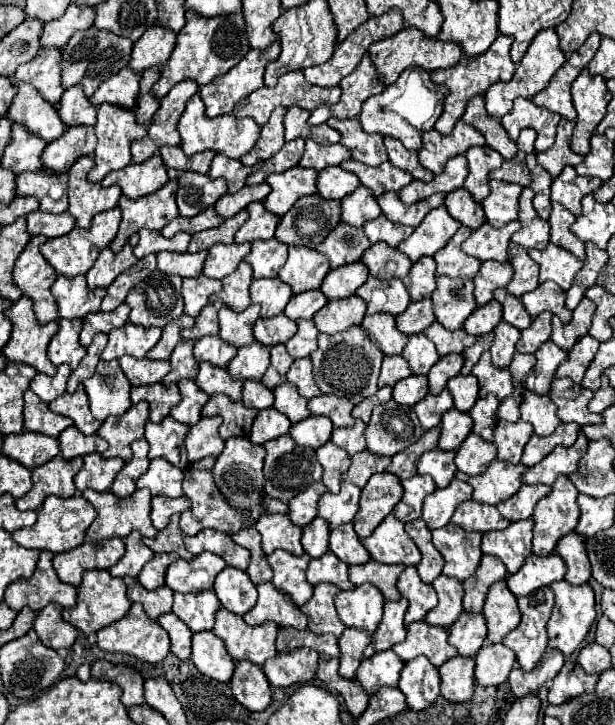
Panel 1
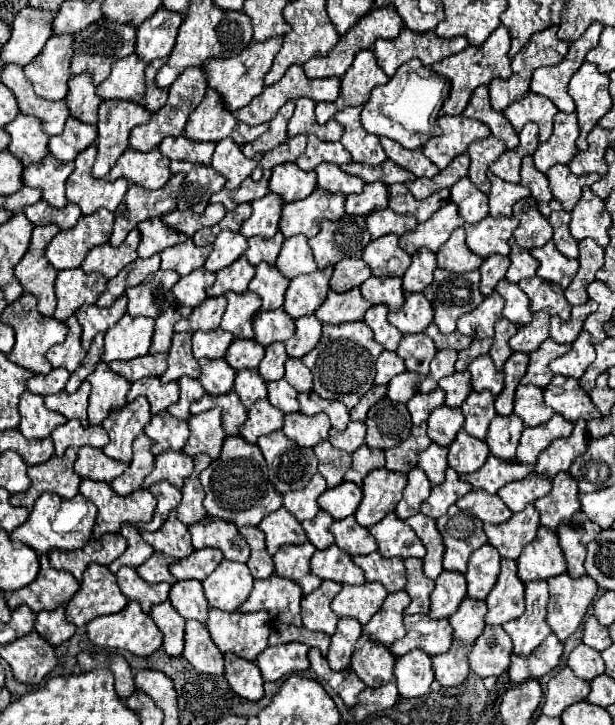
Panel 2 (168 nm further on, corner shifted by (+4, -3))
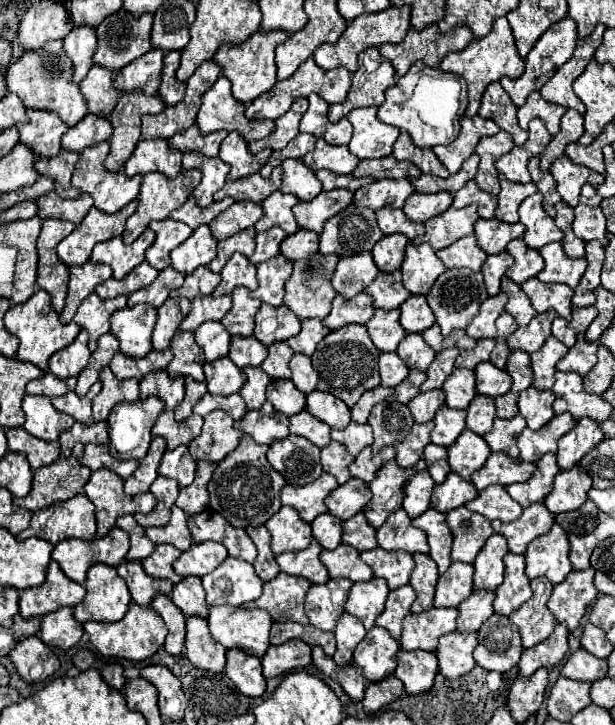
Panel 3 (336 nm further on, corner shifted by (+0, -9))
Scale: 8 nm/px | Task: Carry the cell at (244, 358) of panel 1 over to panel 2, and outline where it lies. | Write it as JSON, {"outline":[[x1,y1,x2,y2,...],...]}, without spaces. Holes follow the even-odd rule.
{"outline":[[233,339,225,353,225,361,235,371,257,369,263,355,265,355,265,347,259,345,255,339]]}

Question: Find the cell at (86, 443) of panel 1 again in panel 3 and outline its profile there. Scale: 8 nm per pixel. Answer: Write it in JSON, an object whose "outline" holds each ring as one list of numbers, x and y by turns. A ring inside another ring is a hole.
{"outline":[[105,421,93,423,93,425,75,423,69,431,65,431,65,433,59,437,61,455,63,455,63,457,69,457,75,443,81,443,83,445,88,443,107,445,107,431,109,431,109,425,107,425]]}

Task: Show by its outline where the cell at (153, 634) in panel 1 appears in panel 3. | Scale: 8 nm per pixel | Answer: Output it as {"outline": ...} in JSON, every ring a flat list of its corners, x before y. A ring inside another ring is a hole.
{"outline":[[137,603,129,605,127,615,115,623,85,623,83,629,91,637,91,645,105,657,125,657,131,661,143,661,151,657,165,641,167,627,163,619,151,607,139,607]]}

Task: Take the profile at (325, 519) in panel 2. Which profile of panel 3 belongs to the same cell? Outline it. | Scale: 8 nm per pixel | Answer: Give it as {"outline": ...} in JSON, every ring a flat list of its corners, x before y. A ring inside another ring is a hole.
{"outline":[[325,513,319,515,313,523,313,537,323,549,335,549,341,543,341,519]]}

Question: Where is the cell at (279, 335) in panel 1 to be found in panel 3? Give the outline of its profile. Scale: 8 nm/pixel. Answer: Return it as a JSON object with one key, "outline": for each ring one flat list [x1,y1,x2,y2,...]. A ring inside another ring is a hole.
{"outline":[[261,305,255,317,255,337,263,345,271,345,275,341,287,341,301,331,301,321,285,307]]}

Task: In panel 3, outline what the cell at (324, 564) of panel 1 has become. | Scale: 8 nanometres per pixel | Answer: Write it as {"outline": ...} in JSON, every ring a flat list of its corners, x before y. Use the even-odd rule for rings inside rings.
{"outline":[[339,545,333,551,321,551,321,563,327,567,333,579,351,579,353,583,371,581,373,571,359,559,359,553,351,545]]}

